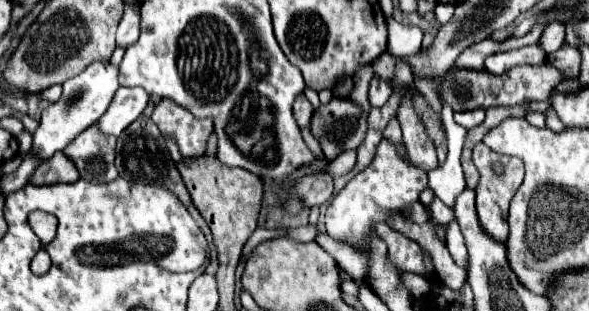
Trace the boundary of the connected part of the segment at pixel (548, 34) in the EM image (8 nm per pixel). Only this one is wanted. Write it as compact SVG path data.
M551 23L545 31L543 31L543 37L539 39L545 53L551 55L555 53L563 43L565 43L565 25L557 25L557 23Z

